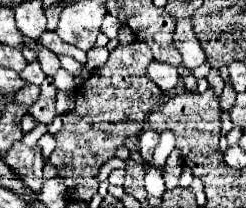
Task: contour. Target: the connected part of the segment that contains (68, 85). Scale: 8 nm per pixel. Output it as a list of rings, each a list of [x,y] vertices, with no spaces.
[[[60,68],[56,75],[54,76],[55,87],[58,90],[62,91],[71,91],[75,90],[75,83],[73,77],[66,72],[63,68]]]

